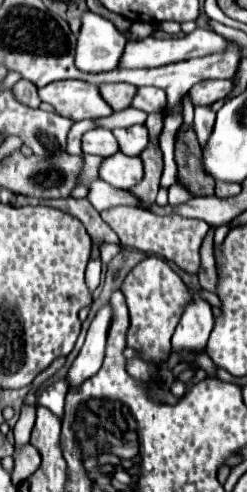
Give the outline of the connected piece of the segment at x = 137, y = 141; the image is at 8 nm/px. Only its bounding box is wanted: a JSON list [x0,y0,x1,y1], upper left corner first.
[112,124,148,156]

